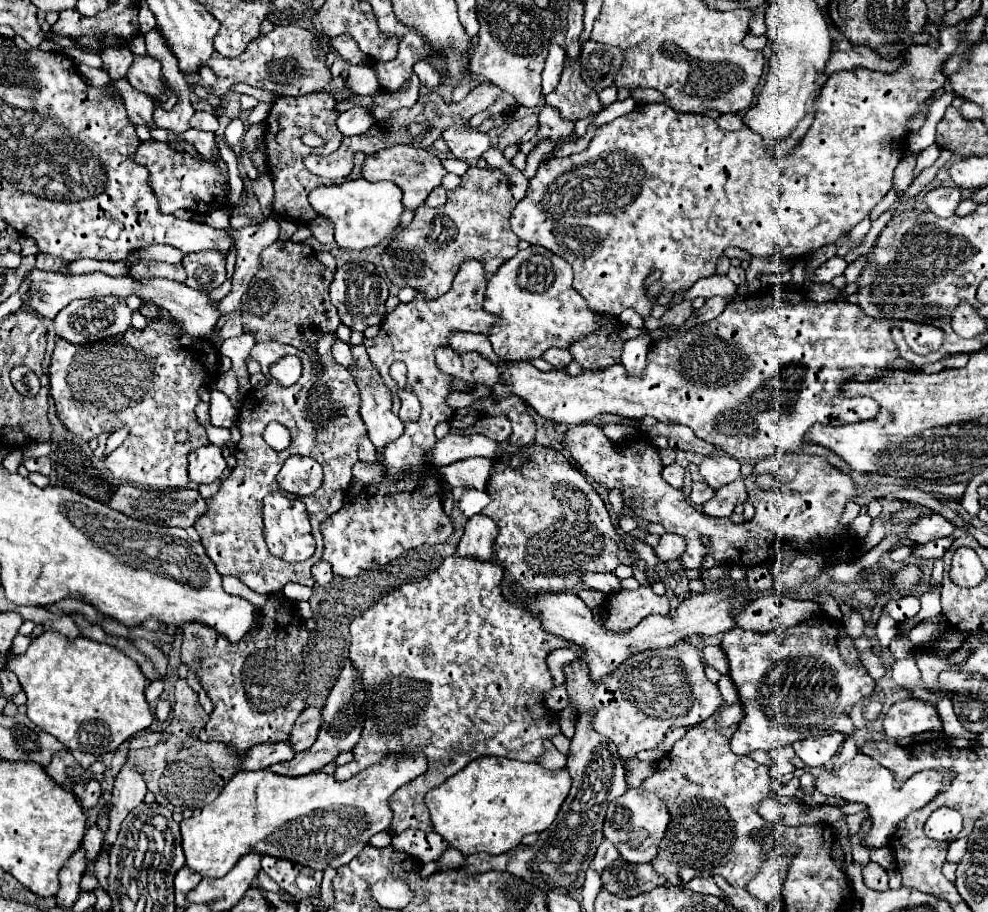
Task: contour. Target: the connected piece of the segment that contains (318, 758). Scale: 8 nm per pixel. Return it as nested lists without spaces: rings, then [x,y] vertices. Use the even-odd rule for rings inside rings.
[[[347,660],[343,670],[337,676],[337,682],[335,682],[329,698],[327,698],[327,702],[325,702],[323,724],[321,724],[317,742],[309,750],[297,754],[291,762],[273,764],[269,770],[275,774],[281,774],[281,776],[305,776],[311,772],[319,772],[325,764],[335,760],[339,752],[355,748],[355,744],[359,742],[361,728],[363,728],[363,700],[365,700],[365,692],[363,692],[363,686],[359,682],[359,674],[355,674],[351,660]]]

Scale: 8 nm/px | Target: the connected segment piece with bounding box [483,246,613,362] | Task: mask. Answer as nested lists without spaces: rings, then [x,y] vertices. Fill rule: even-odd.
[[[529,246],[521,250],[513,260],[505,262],[505,272],[509,270],[509,282],[505,280],[499,288],[493,280],[487,284],[483,308],[491,314],[501,316],[501,322],[493,326],[489,340],[499,358],[507,362],[519,362],[529,358],[541,358],[541,354],[551,348],[569,348],[571,342],[583,338],[585,334],[597,330],[601,322],[613,320],[611,314],[597,314],[589,310],[587,302],[571,286],[573,270],[569,262],[561,256],[549,252],[541,246]],[[521,274],[521,280],[515,276]]]

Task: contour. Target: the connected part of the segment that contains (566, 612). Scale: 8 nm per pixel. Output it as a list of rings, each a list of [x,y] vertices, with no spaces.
[[[739,588],[703,592],[703,594],[685,598],[673,614],[669,614],[669,616],[647,616],[635,628],[619,632],[619,634],[607,630],[603,624],[595,624],[593,612],[583,604],[583,600],[579,596],[575,596],[571,592],[539,594],[527,604],[527,610],[539,612],[541,620],[543,620],[543,628],[549,630],[551,634],[579,644],[583,648],[581,658],[589,666],[591,680],[601,682],[607,674],[613,674],[613,670],[619,668],[627,658],[631,658],[639,652],[647,652],[647,650],[655,650],[655,648],[667,648],[667,646],[673,646],[673,644],[677,644],[685,638],[691,638],[691,636],[713,636],[713,634],[721,634],[721,632],[735,628],[735,622],[729,616],[729,612],[743,608],[745,606],[743,602],[747,602],[747,600],[749,600],[749,592],[739,590]]]

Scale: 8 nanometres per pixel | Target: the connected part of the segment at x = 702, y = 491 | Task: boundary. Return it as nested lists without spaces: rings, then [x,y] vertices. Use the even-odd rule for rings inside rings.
[[[693,482],[693,490],[691,490],[691,496],[689,500],[697,506],[705,504],[707,500],[711,500],[715,496],[715,490],[711,486],[707,486],[705,482]]]

